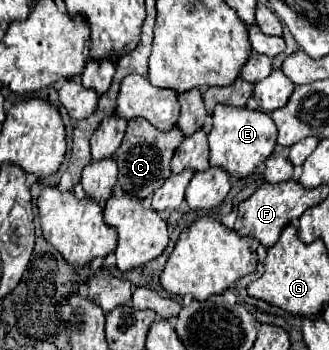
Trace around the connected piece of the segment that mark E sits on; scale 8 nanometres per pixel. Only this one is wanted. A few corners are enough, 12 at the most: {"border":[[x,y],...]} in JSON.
{"border":[[219,104],[209,164],[247,178],[277,146],[269,114]]}

